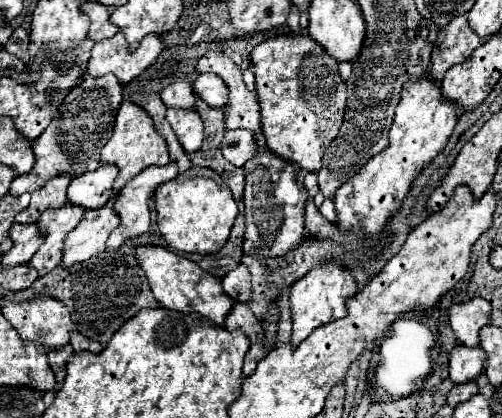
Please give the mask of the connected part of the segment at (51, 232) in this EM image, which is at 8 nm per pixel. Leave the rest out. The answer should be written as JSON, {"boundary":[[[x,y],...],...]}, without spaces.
{"boundary":[[[65,205],[61,209],[47,209],[37,225],[43,235],[43,245],[37,249],[37,253],[27,263],[29,267],[37,269],[39,277],[53,271],[61,261],[63,241],[71,229],[75,229],[83,217],[83,209],[75,205]]]}

